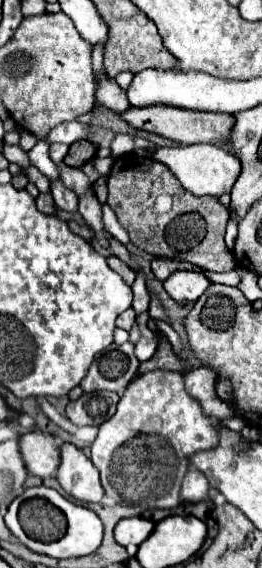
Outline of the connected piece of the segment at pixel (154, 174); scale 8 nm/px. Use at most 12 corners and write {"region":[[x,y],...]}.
{"region":[[125,154],[107,204],[137,248],[229,272],[229,210]]}

